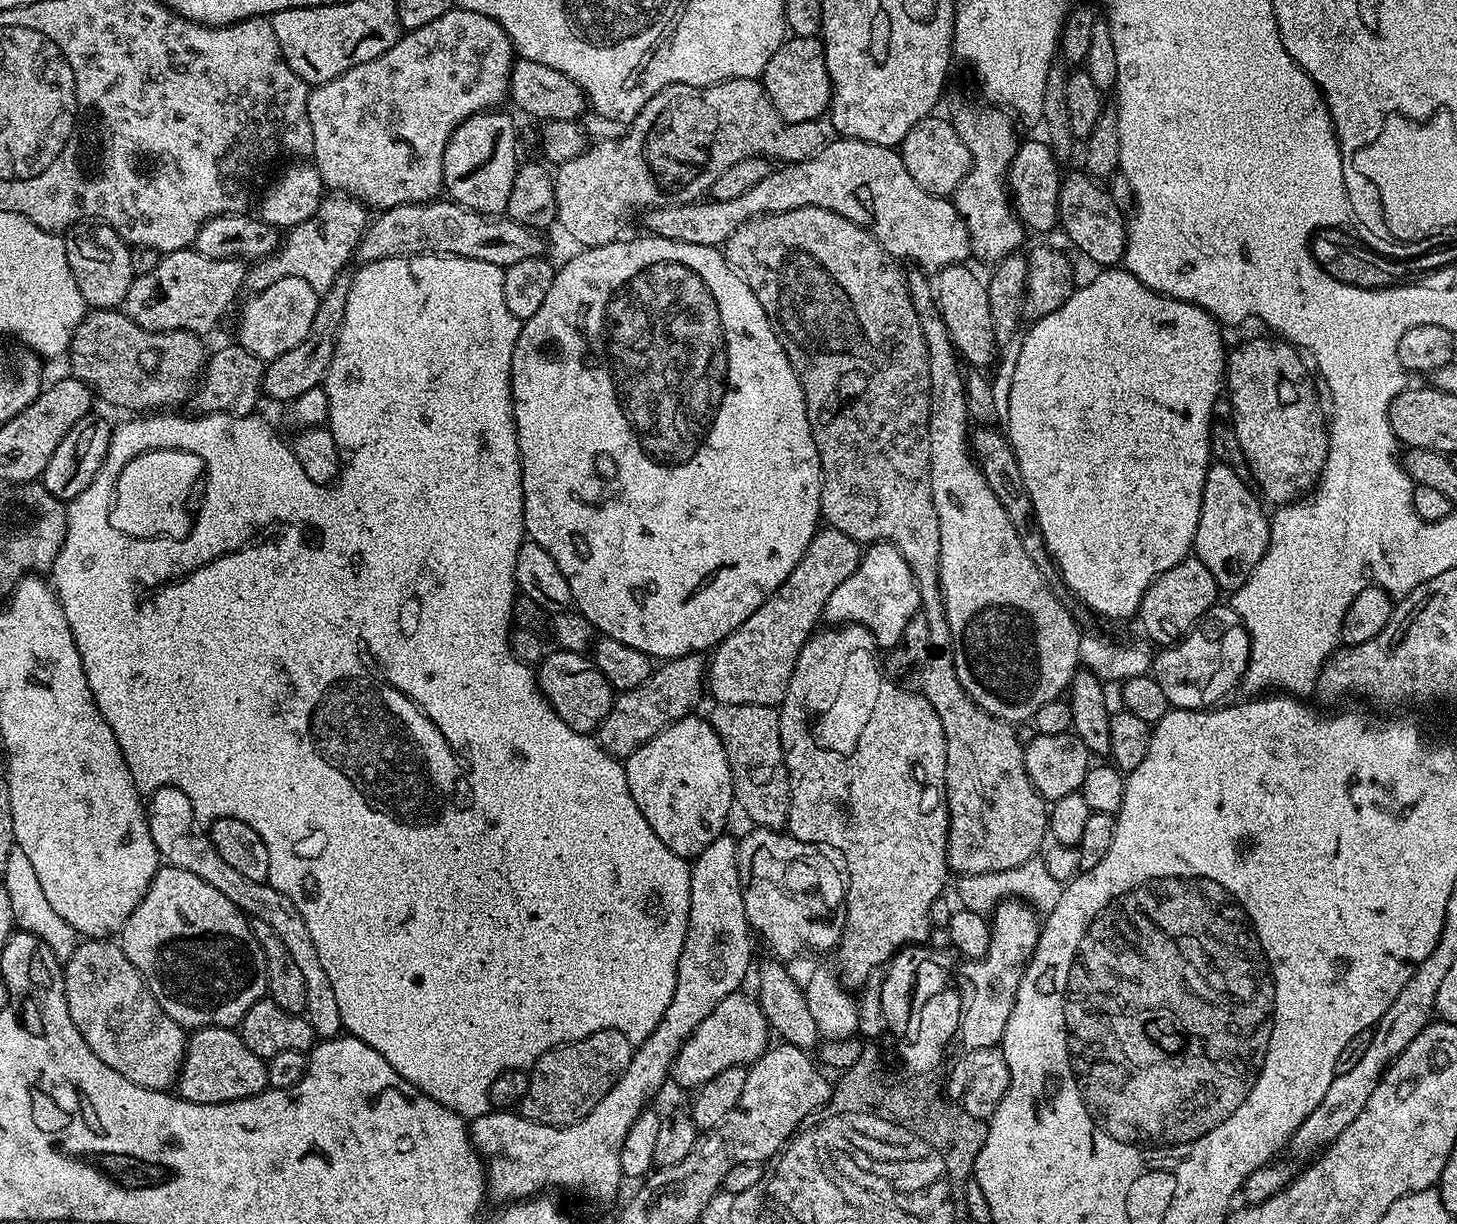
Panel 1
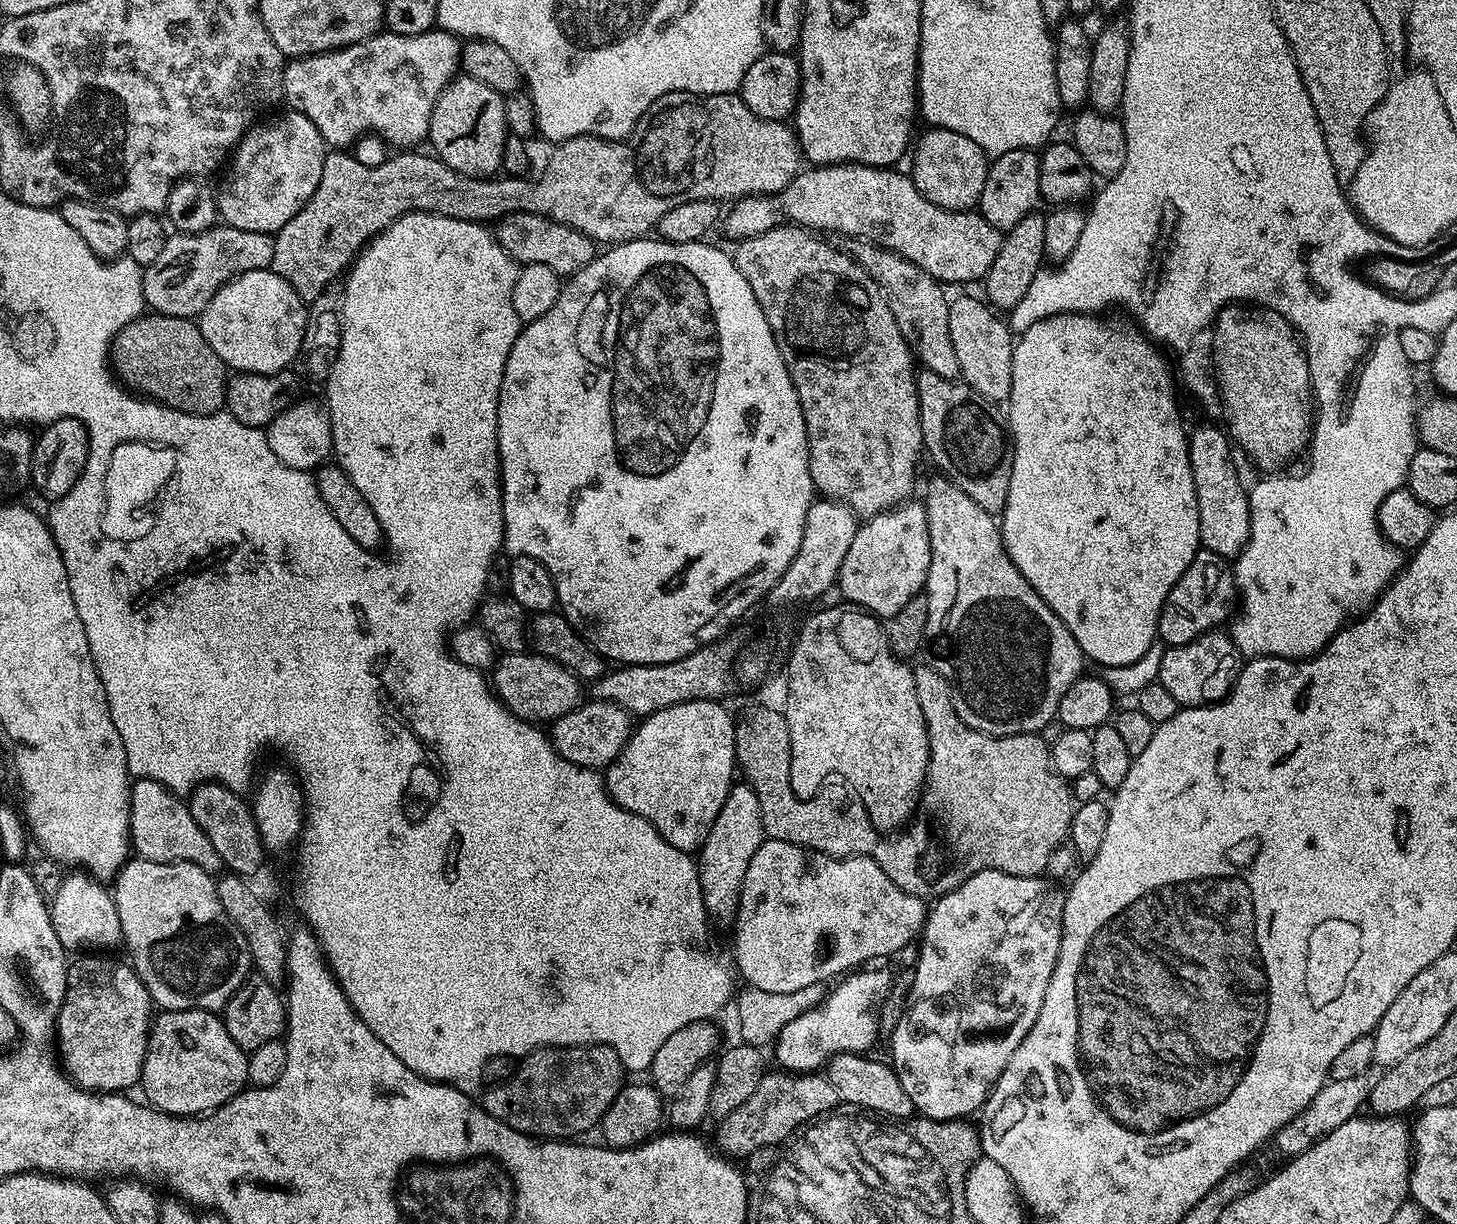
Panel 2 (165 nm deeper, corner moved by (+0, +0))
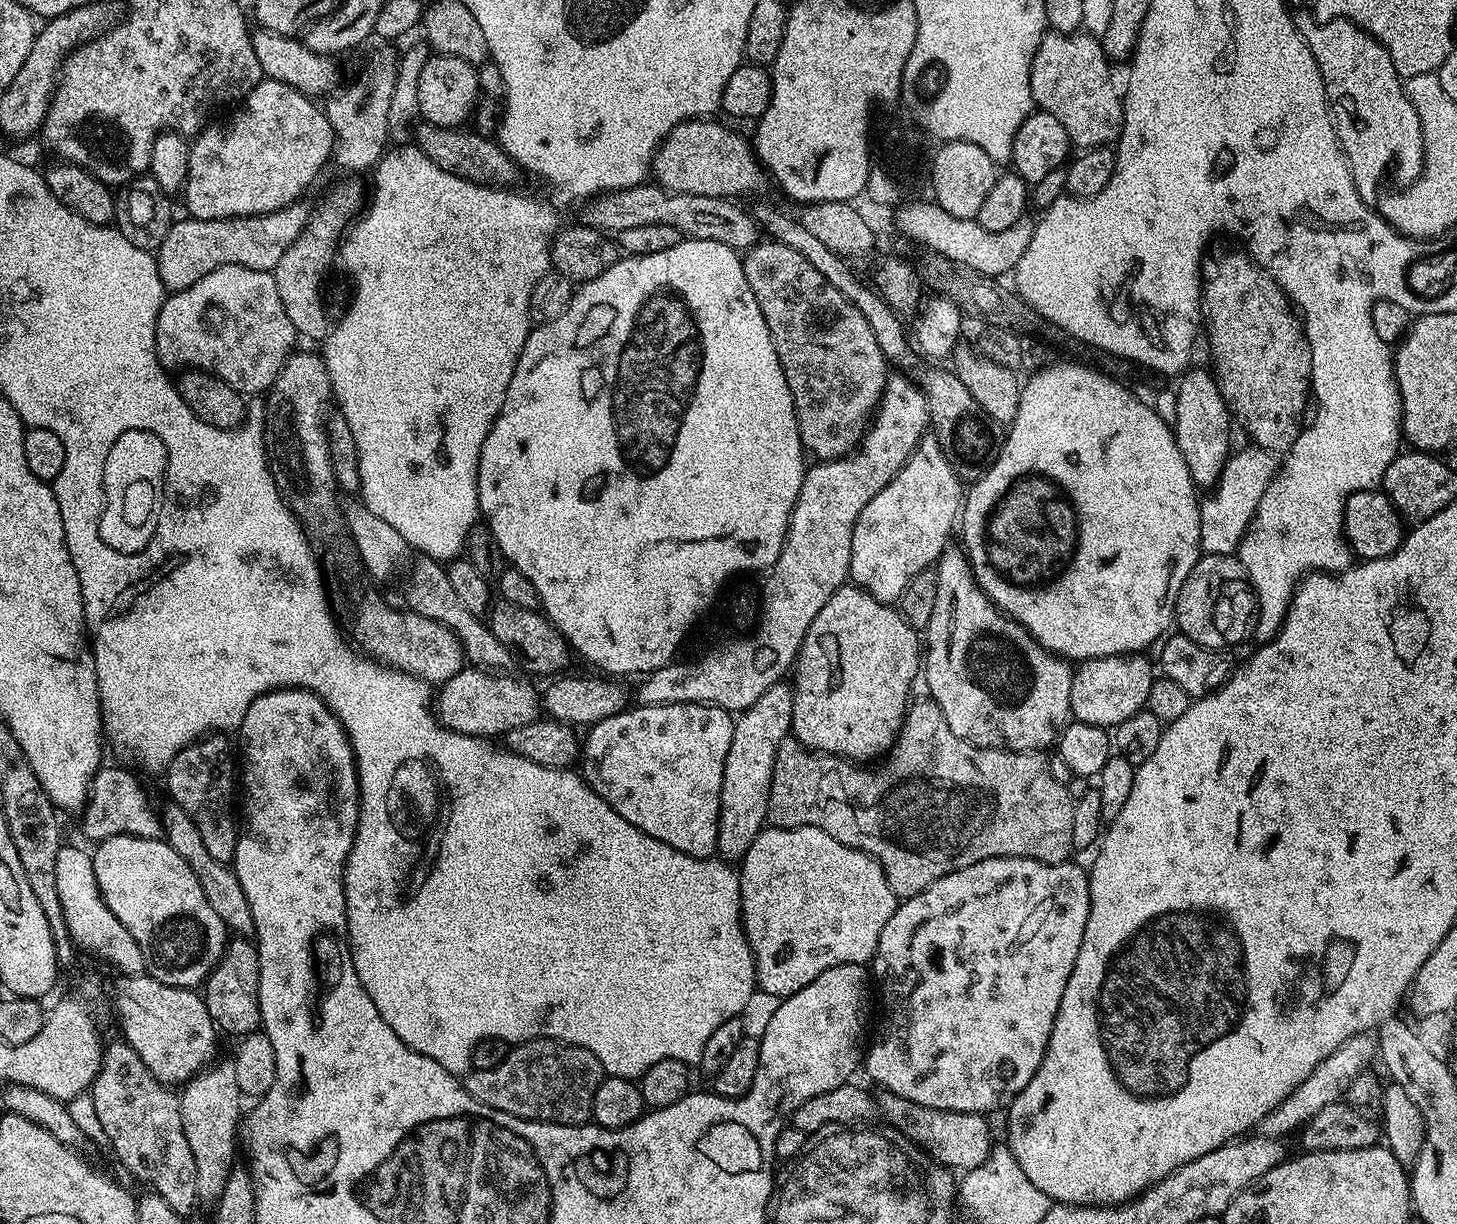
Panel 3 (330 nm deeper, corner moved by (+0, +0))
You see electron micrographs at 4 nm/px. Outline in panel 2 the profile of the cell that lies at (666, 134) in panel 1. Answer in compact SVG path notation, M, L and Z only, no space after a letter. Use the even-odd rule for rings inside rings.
M671 92L670 94L662 94L656 101L654 101L654 103L651 104L651 106L649 106L648 109L645 110L645 112L643 112L643 114L641 114L640 120L636 124L636 130L634 133L634 141L635 140L636 152L631 148L631 143L622 140L603 140L597 136L575 136L569 140L561 140L555 145L555 147L553 147L556 149L553 150L552 157L549 158L548 165L546 165L544 168L544 173L542 173L536 181L528 180L529 178L517 178L509 175L505 175L503 177L504 180L500 180L501 178L489 178L486 176L467 176L458 170L454 170L450 166L446 166L446 162L442 162L439 156L435 154L427 154L428 156L423 156L422 153L416 152L420 150L404 150L399 154L392 154L396 156L390 157L389 160L382 161L381 164L372 165L363 164L362 161L355 160L355 158L352 156L347 156L349 153L344 150L329 151L327 155L325 155L324 161L322 162L322 178L318 182L318 190L314 190L314 194L310 194L310 202L306 202L306 206L302 206L302 210L298 210L298 214L294 214L294 218L290 218L290 222L286 222L286 226L282 226L282 230L275 233L274 258L272 259L271 269L273 272L277 272L277 274L279 274L282 278L286 278L286 282L293 284L296 287L296 293L298 293L299 296L305 300L305 302L311 302L315 300L317 296L321 296L323 292L329 291L329 289L333 287L332 283L334 283L336 279L338 279L337 281L341 279L342 273L349 267L349 265L353 263L353 261L355 261L358 253L365 247L365 245L369 243L369 241L379 236L380 233L383 232L384 229L391 226L394 221L399 218L399 216L405 216L408 212L437 212L439 216L449 216L450 218L458 218L459 220L474 220L477 222L499 222L503 220L505 216L509 216L511 212L533 212L539 216L548 216L554 222L562 222L566 226L573 227L574 230L578 230L583 234L588 235L589 238L591 238L592 241L595 241L597 245L611 246L625 240L635 240L643 237L645 234L651 233L653 229L655 229L658 218L662 218L662 214L666 214L666 210L674 210L674 206L682 206L682 202L694 202L695 200L715 200L717 202L725 202L724 200L728 200L727 202L735 202L739 200L741 196L773 196L778 190L785 188L785 186L796 177L796 173L801 171L802 168L802 149L800 146L800 141L796 138L795 131L793 131L793 129L789 127L787 123L779 120L763 120L762 118L758 118L758 114L754 114L754 110L750 110L750 106L746 106L746 102L742 102L742 98L736 92L727 92L726 94L710 94L709 96L695 96L693 92Z

